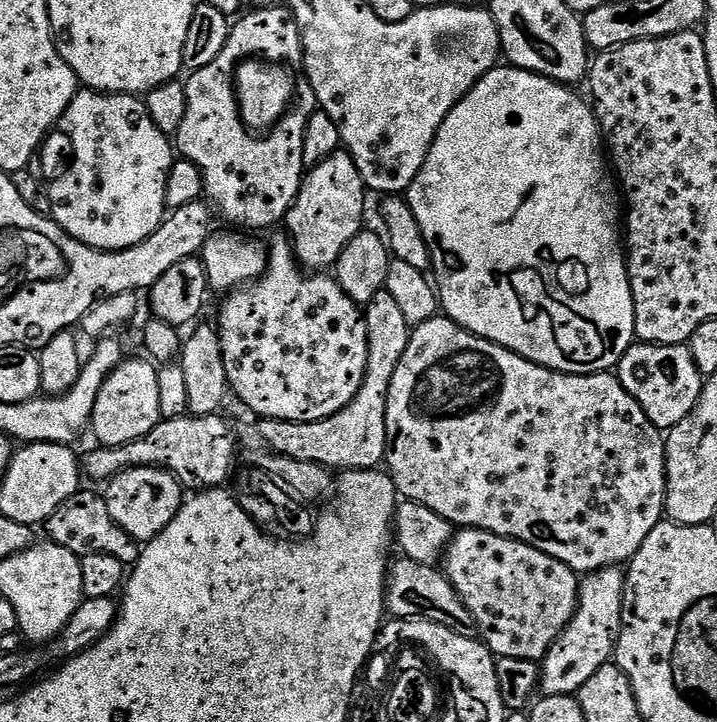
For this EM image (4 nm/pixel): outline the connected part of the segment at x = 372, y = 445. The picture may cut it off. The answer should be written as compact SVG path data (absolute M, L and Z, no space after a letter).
M387 290L374 294L363 309L362 319L366 322L366 338L368 339L368 357L366 358L366 374L362 378L362 386L352 401L338 414L325 420L315 420L312 424L306 422L286 422L285 420L261 419L260 436L267 447L279 456L298 458L302 462L323 464L329 470L351 470L354 468L379 469L384 464L386 454L386 402L390 394L390 378L394 378L394 370L398 370L398 362L402 362L402 354L406 354L406 346L412 337L413 325L406 322L398 301Z

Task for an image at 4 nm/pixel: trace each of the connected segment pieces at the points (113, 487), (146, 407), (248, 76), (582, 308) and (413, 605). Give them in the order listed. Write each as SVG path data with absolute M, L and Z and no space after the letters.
M128 468L107 481L105 488L108 489L103 489L102 495L110 510L110 518L114 518L114 522L118 522L118 526L122 526L122 530L126 530L126 534L133 536L138 542L147 542L162 534L162 530L170 526L174 514L178 514L186 499L185 489L176 481L176 477L164 468Z
M125 359L106 378L102 390L98 390L98 400L94 402L91 435L96 435L95 443L105 448L117 448L134 442L159 424L162 417L158 406L158 368L151 360Z
M262 52L242 56L234 62L230 72L230 86L234 88L234 110L240 128L248 140L264 144L294 112L300 112L302 86L312 88L304 73L304 60L270 58Z
M511 66L491 68L489 72L464 95L462 102L458 102L454 106L454 110L450 110L450 114L446 114L446 122L442 122L442 126L430 146L430 154L426 154L426 162L422 162L422 170L418 170L414 182L407 190L406 199L408 205L414 210L414 218L418 218L418 226L422 230L422 238L426 238L426 246L430 250L430 258L432 259L430 272L434 277L436 294L440 298L443 315L447 316L449 320L452 320L458 326L462 326L467 332L473 332L476 336L494 342L498 346L502 346L506 350L510 350L530 362L541 364L543 368L549 368L555 372L565 372L571 376L593 376L595 372L611 373L613 369L619 365L620 359L626 354L626 350L632 347L636 340L636 327L634 326L634 298L630 290L630 282L628 281L626 248L622 243L622 200L618 195L617 181L614 179L613 173L610 171L609 161L606 159L606 148L602 143L600 124L596 120L596 114L592 110L592 105L585 97L583 100L583 98L576 93L576 90L573 90L569 85L560 84L557 80L551 80L550 78L539 76L533 72L527 72L521 68L513 68Z
M403 558L397 560L397 564L395 561L391 565L386 589L386 608L393 617L401 620L419 618L438 622L454 630L454 634L462 634L462 638L477 638L478 629L474 614L466 610L462 598L439 567L422 566L418 562Z

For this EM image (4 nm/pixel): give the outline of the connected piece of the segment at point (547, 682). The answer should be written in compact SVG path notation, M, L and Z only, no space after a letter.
M619 567L599 568L583 577L580 603L572 621L550 646L540 664L540 692L545 696L570 696L595 672L613 659L616 640L620 636L624 605L624 572Z

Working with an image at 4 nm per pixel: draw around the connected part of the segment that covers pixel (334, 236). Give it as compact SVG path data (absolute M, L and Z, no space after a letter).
M341 150L330 154L330 158L326 158L322 163L315 166L309 167L307 169L306 175L302 183L300 184L300 189L296 195L296 200L290 206L288 215L286 217L286 225L288 224L288 229L286 229L287 235L290 237L293 249L296 254L297 260L300 261L301 265L308 270L328 270L335 265L336 259L342 254L342 250L346 250L346 246L350 242L350 238L354 238L359 234L360 231L365 227L364 224L364 195L366 195L366 189L364 187L364 179L362 174L358 174L358 166L354 162L352 155L347 152L347 150Z

